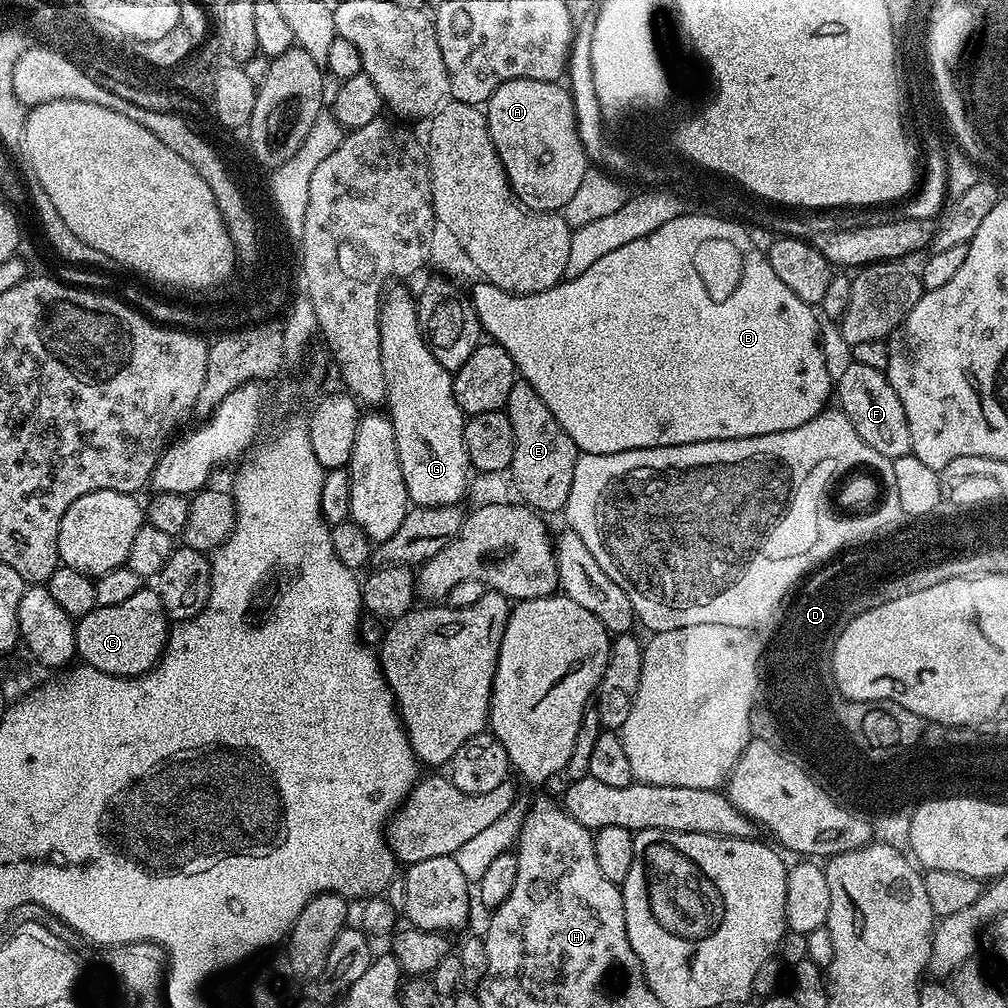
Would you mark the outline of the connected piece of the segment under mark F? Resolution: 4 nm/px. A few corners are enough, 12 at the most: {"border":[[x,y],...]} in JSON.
{"border":[[849,361],[834,396],[858,438],[912,455],[906,410],[884,372]]}

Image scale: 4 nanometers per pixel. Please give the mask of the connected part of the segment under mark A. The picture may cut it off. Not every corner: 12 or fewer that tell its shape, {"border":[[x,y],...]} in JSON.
{"border":[[502,82],[488,129],[512,193],[559,213],[590,161],[572,93]]}

